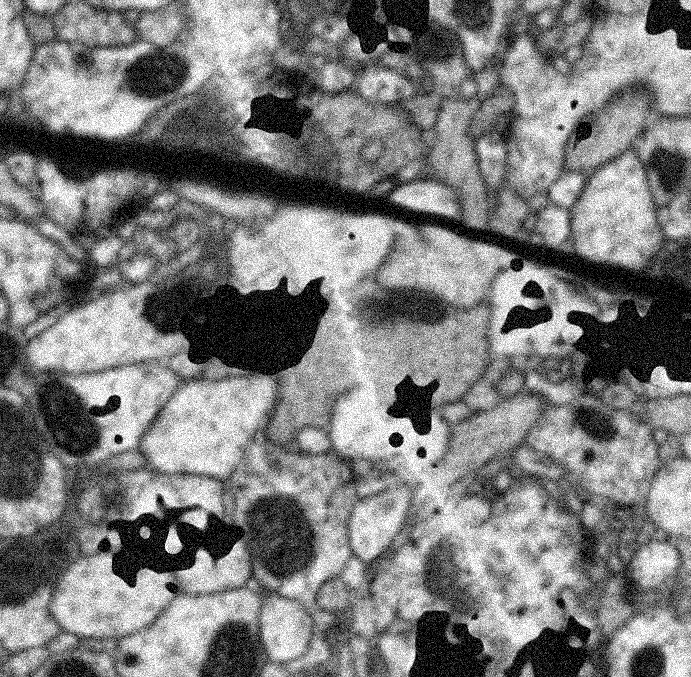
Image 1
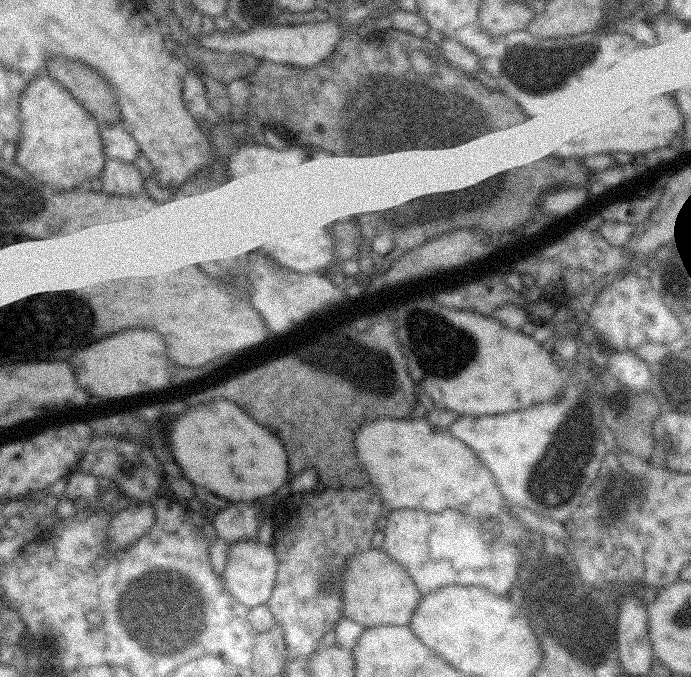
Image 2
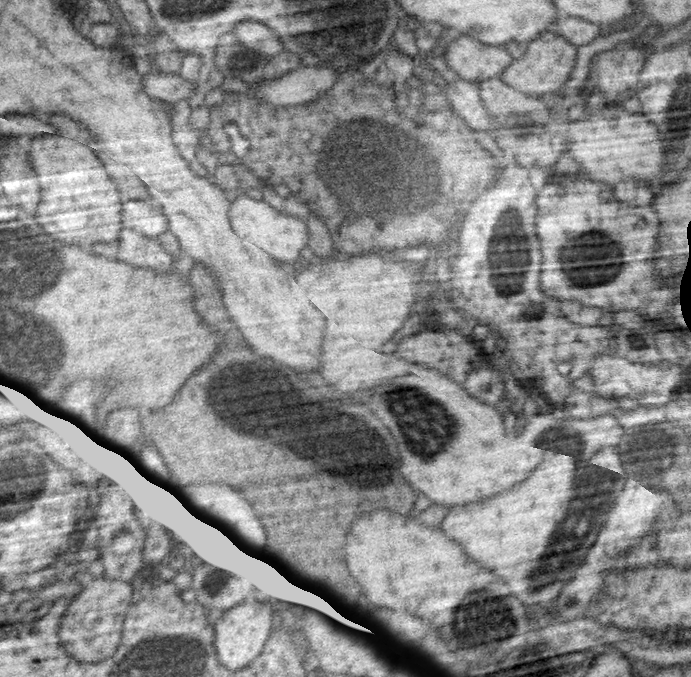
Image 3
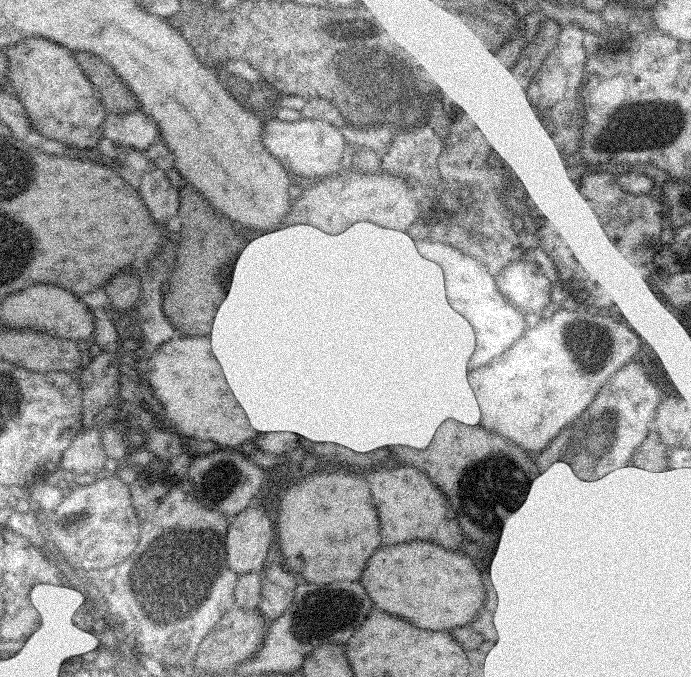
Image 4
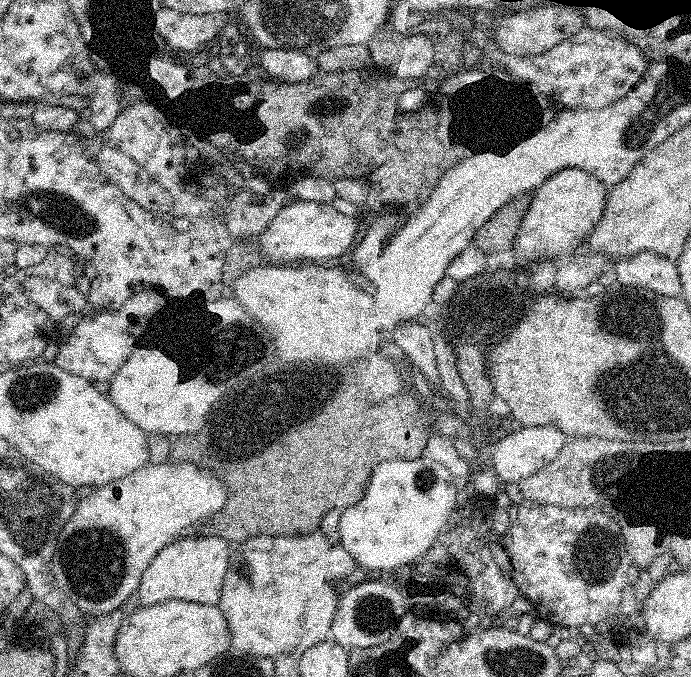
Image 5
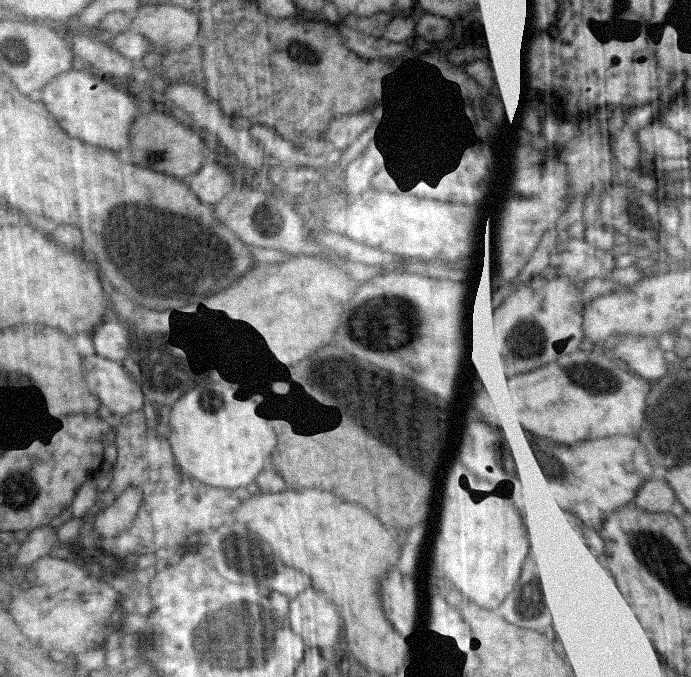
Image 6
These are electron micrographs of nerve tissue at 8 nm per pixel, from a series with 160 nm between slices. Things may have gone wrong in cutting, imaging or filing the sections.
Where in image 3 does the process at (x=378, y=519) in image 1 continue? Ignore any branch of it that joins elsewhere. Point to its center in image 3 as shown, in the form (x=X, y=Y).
(x=242, y=633)

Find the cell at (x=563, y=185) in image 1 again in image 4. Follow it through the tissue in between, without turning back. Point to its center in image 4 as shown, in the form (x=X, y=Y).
(x=134, y=129)

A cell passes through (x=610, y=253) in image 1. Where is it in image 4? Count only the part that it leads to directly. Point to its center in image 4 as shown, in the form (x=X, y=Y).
(x=45, y=75)

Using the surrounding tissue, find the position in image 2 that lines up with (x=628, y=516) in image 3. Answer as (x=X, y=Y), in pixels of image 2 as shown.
(x=623, y=431)

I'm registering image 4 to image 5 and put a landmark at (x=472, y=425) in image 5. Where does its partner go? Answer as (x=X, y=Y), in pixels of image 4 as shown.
(x=128, y=295)

